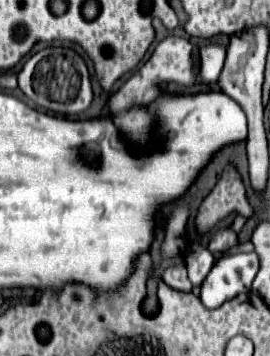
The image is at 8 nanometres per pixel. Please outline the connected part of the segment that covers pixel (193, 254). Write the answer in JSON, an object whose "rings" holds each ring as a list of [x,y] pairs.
{"rings":[[[190,245],[190,255],[186,255],[186,267],[188,267],[188,277],[194,287],[200,287],[202,281],[206,279],[208,271],[214,265],[214,255],[202,247],[202,245]]]}

